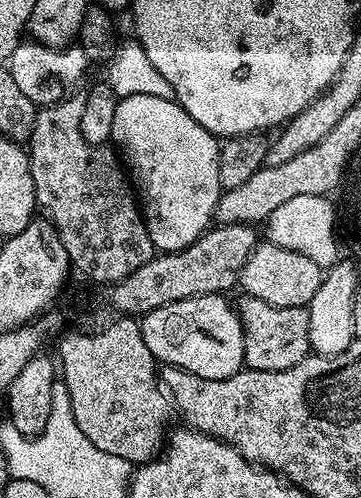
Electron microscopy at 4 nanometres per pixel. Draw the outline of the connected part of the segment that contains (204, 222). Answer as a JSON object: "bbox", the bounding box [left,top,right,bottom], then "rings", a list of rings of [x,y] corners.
{"bbox":[110,95,221,253],"rings":[[[134,95],[119,99],[117,113],[113,113],[110,142],[129,168],[152,248],[159,253],[180,251],[200,239],[204,231],[212,226],[215,207],[219,204],[221,188],[217,169],[220,140],[197,125],[197,121],[193,121],[193,117],[189,117],[189,113],[185,113],[185,109],[174,98]]]}

